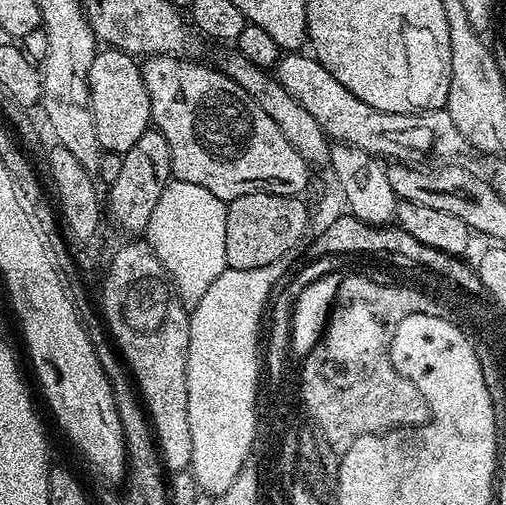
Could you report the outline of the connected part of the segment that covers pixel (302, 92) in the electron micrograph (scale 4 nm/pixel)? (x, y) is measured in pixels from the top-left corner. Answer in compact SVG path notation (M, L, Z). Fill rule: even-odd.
M298 50L291 51L289 54L283 55L276 65L276 79L284 90L288 90L288 94L292 94L292 98L296 98L304 106L304 110L308 110L308 114L312 114L312 118L316 118L316 122L320 124L322 129L326 131L331 141L340 144L351 144L353 148L359 148L368 153L369 156L377 156L379 158L387 158L391 156L394 162L414 162L417 156L426 156L433 150L438 156L450 156L446 158L454 158L461 148L467 147L467 142L460 134L460 130L456 130L456 122L452 122L452 118L444 110L435 110L433 112L420 112L405 116L404 114L392 114L391 112L381 112L372 106L368 106L368 102L360 102L360 98L356 98L356 94L352 94L344 86L340 86L340 82L336 82L336 78L332 78L332 74L328 74L328 70L324 70L324 66L320 61L314 59L313 55L306 54Z

